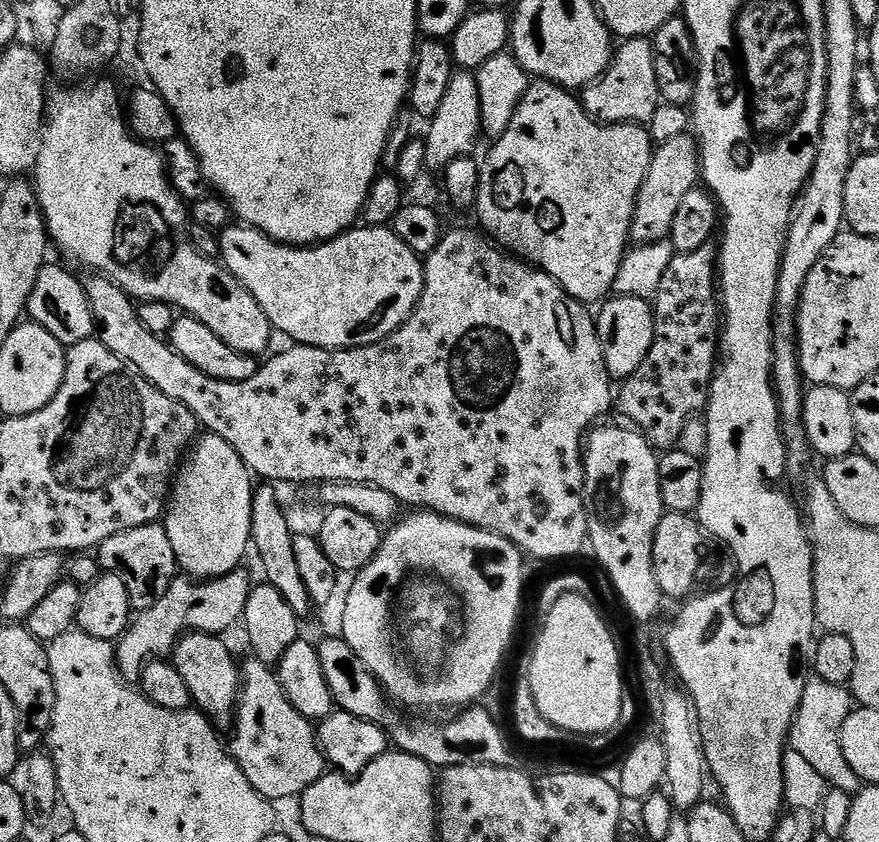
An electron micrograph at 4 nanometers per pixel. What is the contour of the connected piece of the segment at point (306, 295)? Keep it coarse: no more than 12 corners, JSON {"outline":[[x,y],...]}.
{"outline":[[240,222],[219,259],[297,345],[379,344],[424,289],[388,226],[278,244]]}

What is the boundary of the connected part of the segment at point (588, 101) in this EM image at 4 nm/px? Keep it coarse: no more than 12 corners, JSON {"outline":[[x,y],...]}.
{"outline":[[633,36],[582,92],[605,124],[647,125],[661,103],[652,42]]}

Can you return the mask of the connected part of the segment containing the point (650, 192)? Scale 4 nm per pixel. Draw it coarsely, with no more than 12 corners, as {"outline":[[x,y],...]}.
{"outline":[[691,135],[655,145],[638,190],[631,239],[669,239],[700,179]]}

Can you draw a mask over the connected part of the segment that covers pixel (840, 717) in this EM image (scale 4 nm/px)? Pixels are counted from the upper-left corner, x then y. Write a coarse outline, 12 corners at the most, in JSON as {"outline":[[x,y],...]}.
{"outline":[[813,675],[787,743],[803,767],[855,795],[842,754],[854,707],[845,685]]}

